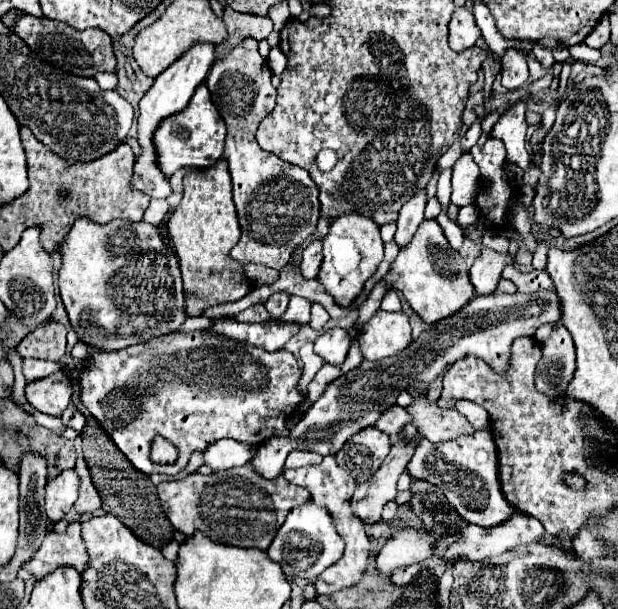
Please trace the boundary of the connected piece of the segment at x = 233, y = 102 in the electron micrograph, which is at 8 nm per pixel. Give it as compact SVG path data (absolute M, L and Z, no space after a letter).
M246 37L212 65L206 85L228 127L224 157L228 159L242 229L242 237L232 247L230 257L242 265L252 261L280 271L290 261L292 251L314 233L320 219L320 199L318 185L306 169L278 159L278 155L264 151L256 141L260 121L274 109L276 89L270 79L272 69L258 53L258 41Z

